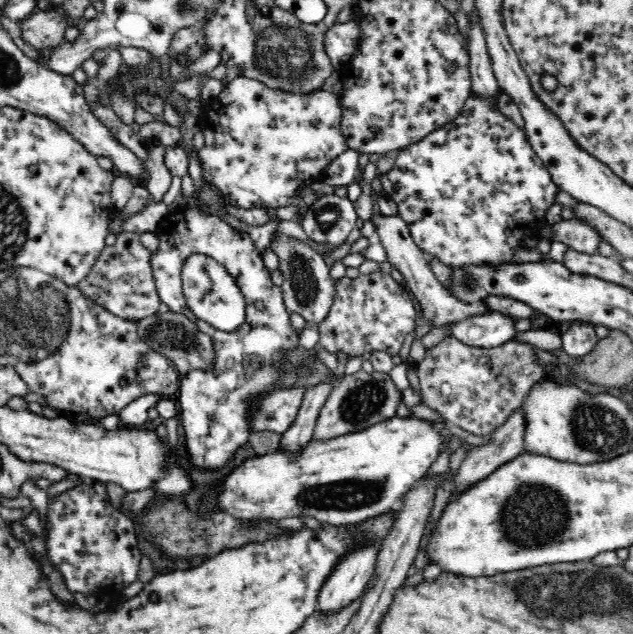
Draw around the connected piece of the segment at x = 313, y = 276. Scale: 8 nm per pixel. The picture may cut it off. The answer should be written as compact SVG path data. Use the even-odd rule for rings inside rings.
M278 231L274 232L269 244L279 258L279 269L283 272L281 289L286 311L302 316L308 327L320 325L327 318L336 294L335 280L330 277L330 269L324 263L324 256L312 249L310 244L282 235Z

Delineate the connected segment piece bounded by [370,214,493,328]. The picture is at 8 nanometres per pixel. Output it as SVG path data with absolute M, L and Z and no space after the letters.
M373 214L370 219L375 226L375 233L378 234L378 238L387 252L386 266L394 266L401 272L407 287L420 303L421 322L430 321L434 324L433 328L446 325L453 327L466 318L493 312L484 303L464 304L444 288L436 278L425 252L413 241L409 226L398 215L386 217L383 214Z

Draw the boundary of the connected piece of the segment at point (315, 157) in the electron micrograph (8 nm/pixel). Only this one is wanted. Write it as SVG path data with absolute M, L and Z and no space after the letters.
M232 74L225 87L207 99L203 111L204 116L198 117L199 130L205 142L198 152L203 180L215 186L223 200L238 208L265 208L273 212L281 206L298 206L294 219L301 222L307 208L318 198L308 186L324 181L328 164L349 149L341 129L341 103L331 89L310 94L270 90L258 80Z

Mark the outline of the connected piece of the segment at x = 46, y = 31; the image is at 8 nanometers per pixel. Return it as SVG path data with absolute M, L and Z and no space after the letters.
M57 7L46 12L30 14L30 18L22 22L22 38L38 51L49 51L65 40L66 28L66 16Z

